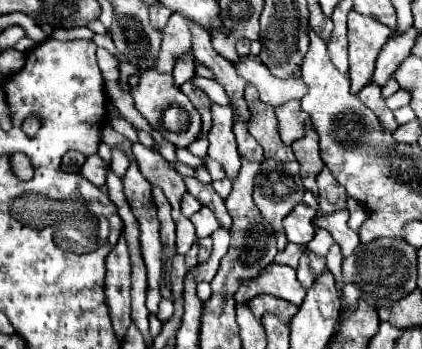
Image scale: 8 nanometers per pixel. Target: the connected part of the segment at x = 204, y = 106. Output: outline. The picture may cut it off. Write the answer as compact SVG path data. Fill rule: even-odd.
M190 82L182 84L180 90L190 98L194 108L200 112L200 116L202 116L202 130L208 132L208 128L210 128L210 100L208 100L208 96L200 88L192 86Z

